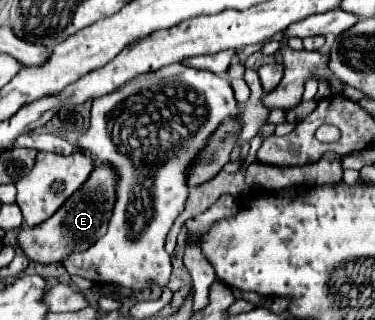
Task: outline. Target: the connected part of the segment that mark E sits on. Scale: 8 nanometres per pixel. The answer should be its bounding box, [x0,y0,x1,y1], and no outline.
[17,163,115,265]

